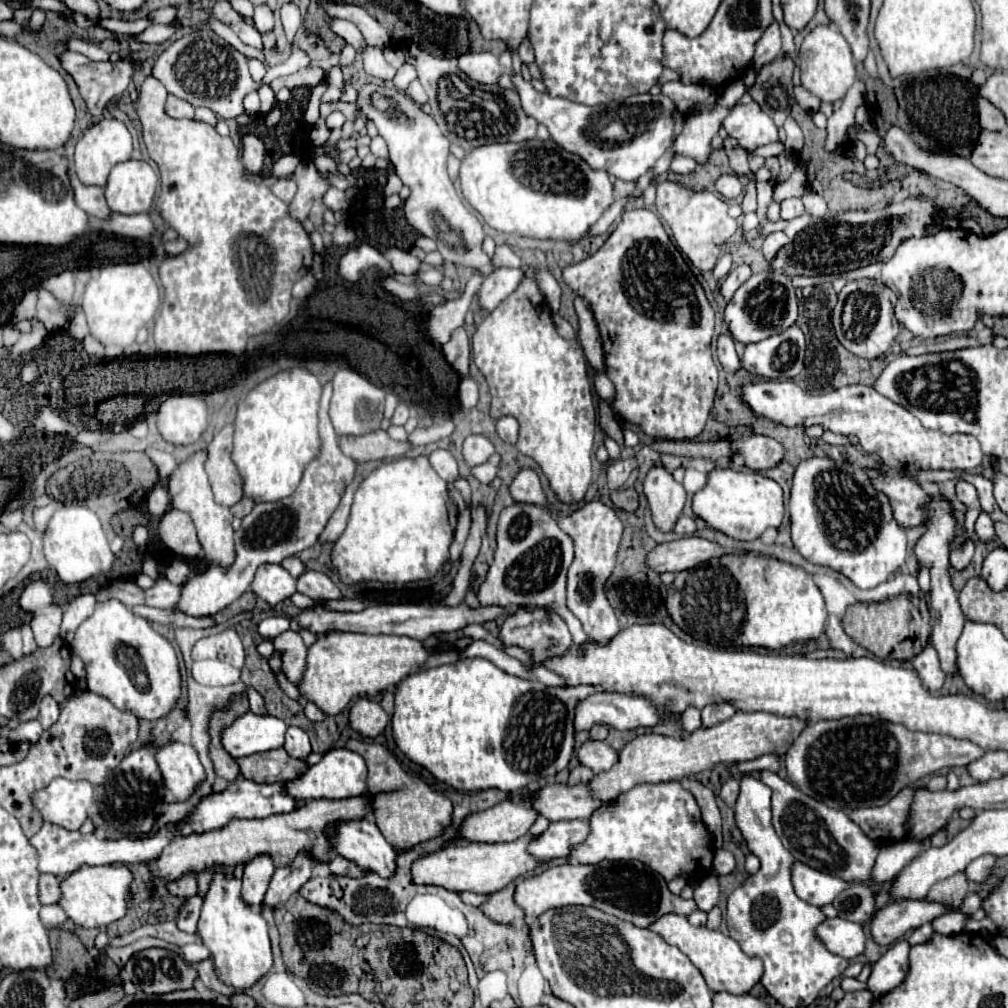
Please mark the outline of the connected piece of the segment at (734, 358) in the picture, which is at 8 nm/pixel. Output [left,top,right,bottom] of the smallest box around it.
[718,334,740,372]

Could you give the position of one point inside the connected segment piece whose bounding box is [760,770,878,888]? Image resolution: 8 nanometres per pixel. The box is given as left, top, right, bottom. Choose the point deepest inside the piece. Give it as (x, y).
(825, 838)

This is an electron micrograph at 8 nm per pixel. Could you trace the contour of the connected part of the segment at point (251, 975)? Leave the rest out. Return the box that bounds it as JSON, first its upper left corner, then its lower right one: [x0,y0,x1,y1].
[198,872,272,990]

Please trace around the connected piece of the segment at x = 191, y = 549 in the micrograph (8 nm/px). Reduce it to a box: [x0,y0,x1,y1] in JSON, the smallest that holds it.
[158,510,202,558]

